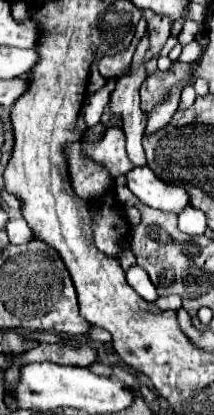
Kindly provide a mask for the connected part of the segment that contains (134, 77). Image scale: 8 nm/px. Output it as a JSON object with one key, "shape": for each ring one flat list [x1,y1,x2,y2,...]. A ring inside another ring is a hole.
{"shape":[[146,30,146,34,140,38,140,42,136,46,136,52,132,58,132,72,126,74,124,78,116,80,116,88,110,94,110,102,108,102,108,108,112,110,112,114,118,120,122,120,122,130,126,132,126,152,134,166,146,164,146,156,144,156,144,148,142,148,146,114,140,110,138,90,146,78,144,56,150,50,148,38,150,38,150,34]]}

